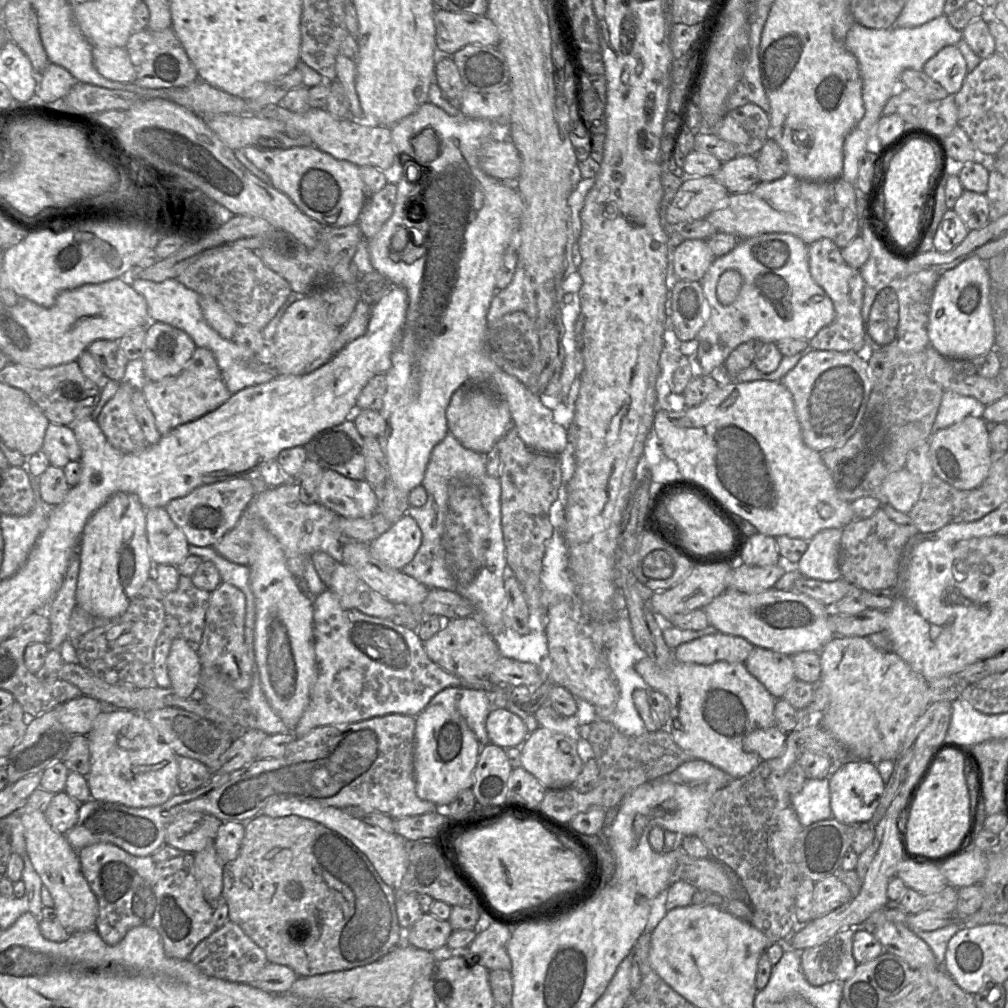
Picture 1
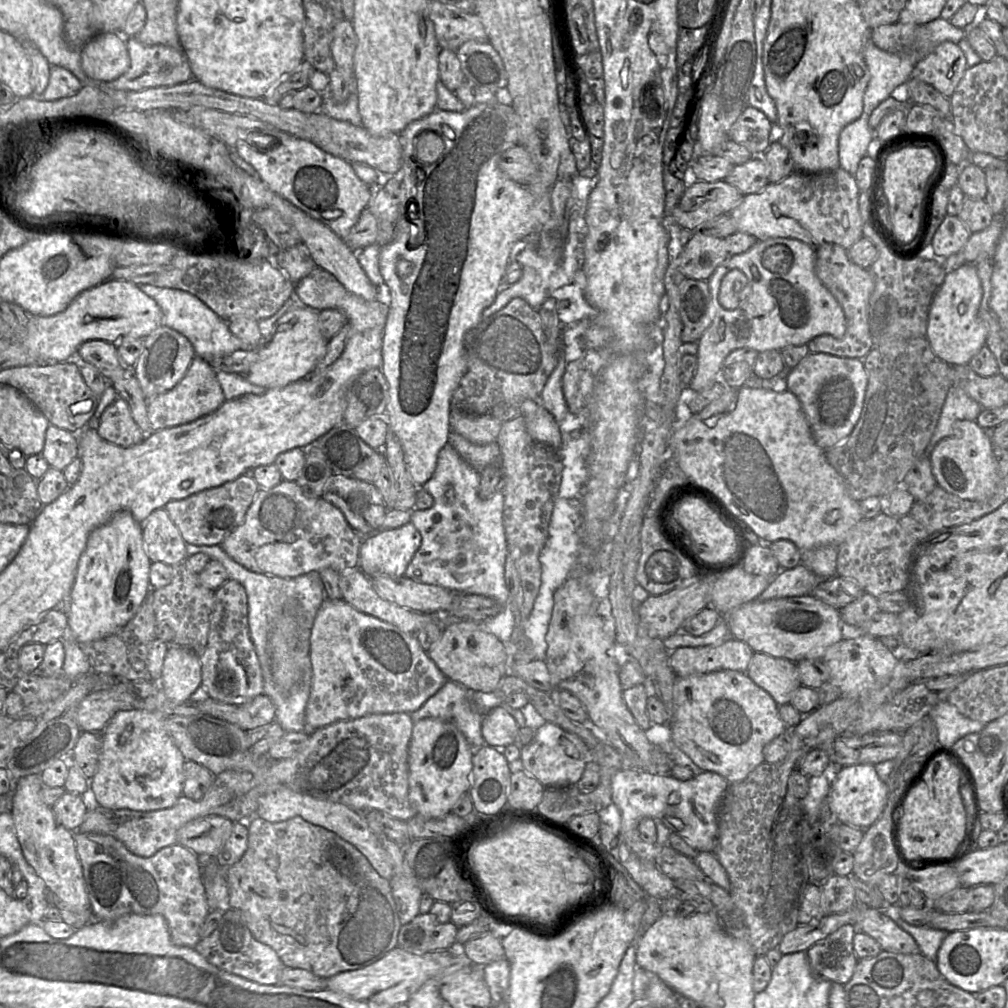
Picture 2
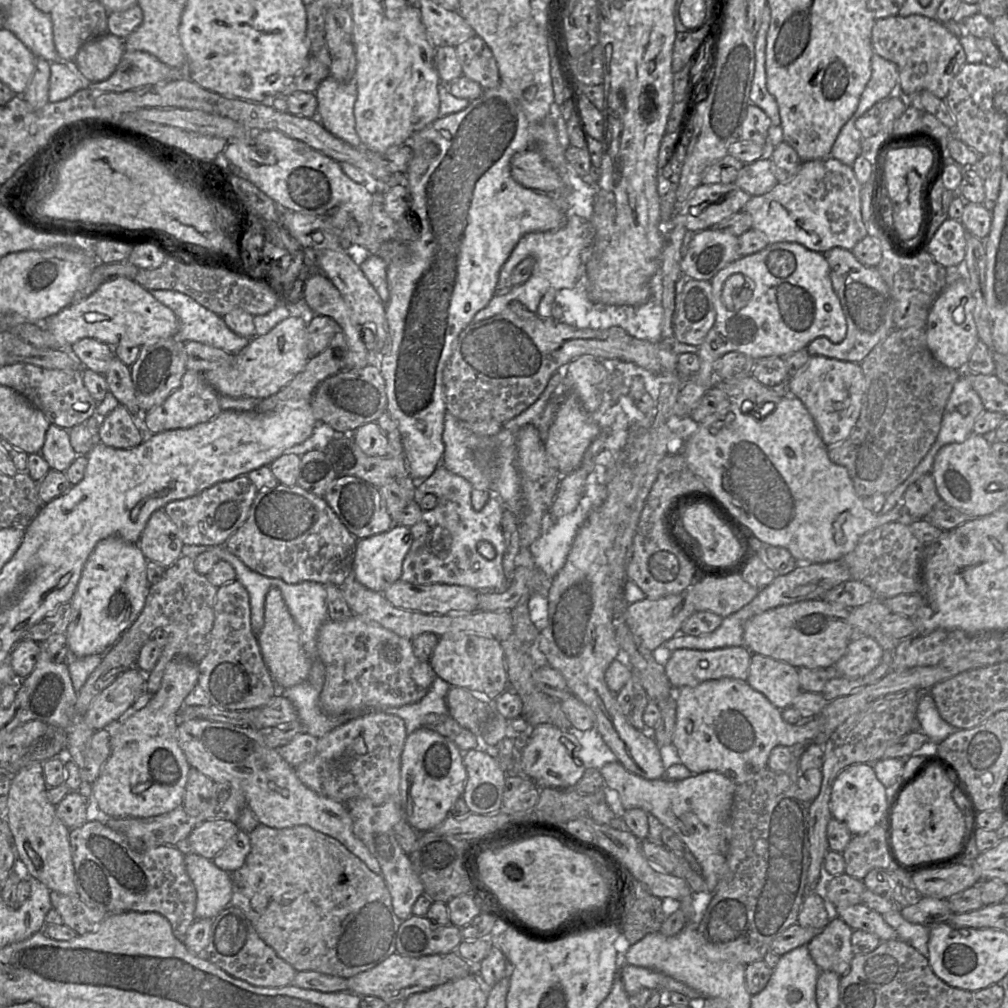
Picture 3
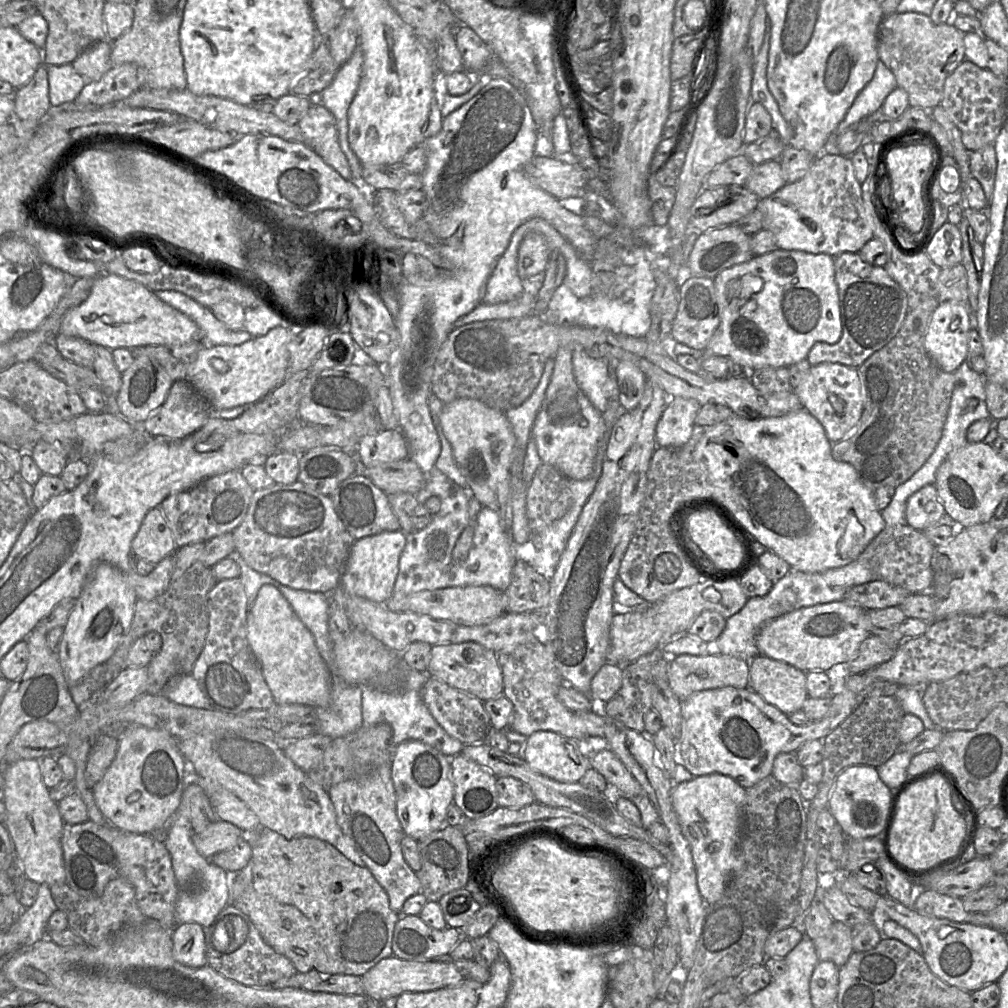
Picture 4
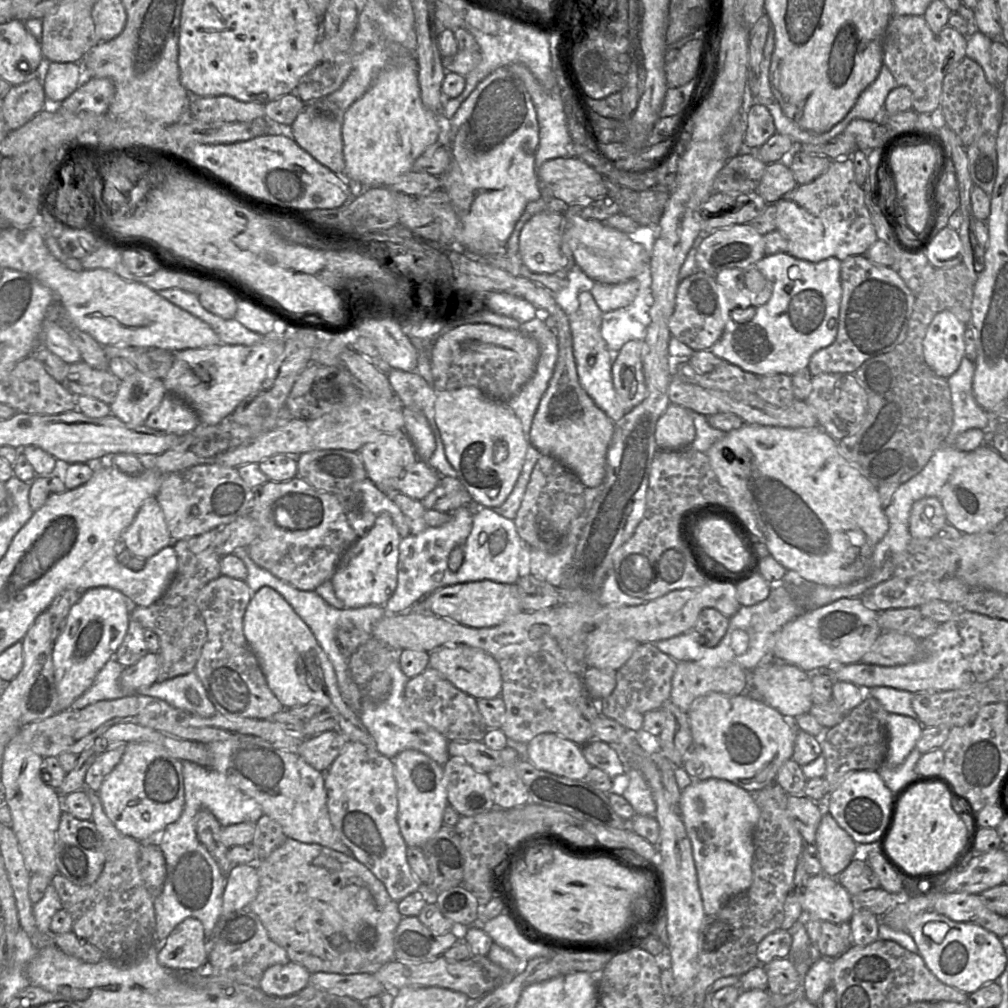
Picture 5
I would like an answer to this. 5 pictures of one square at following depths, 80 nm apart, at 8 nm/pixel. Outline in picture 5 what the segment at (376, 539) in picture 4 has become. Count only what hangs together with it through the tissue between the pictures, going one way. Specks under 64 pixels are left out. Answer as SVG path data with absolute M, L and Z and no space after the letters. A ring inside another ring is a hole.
M380 514L365 536L358 538L342 555L331 578L336 597L345 608L384 606L397 586L397 562L401 537L388 514Z

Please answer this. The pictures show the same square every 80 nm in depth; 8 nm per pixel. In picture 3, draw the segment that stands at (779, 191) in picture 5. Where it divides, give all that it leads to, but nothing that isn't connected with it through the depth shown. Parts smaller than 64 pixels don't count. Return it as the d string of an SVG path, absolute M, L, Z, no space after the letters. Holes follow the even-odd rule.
M769 157L745 164L734 184L751 197L764 195L778 184L774 174L774 164Z

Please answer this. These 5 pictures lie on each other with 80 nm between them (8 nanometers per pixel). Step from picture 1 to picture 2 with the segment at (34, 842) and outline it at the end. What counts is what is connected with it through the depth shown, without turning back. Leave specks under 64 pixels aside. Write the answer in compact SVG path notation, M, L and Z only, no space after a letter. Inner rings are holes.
M38 774L24 776L14 782L11 815L22 854L47 889L74 912L90 910L83 872L77 856L74 832L60 825L52 811L40 797L44 785Z

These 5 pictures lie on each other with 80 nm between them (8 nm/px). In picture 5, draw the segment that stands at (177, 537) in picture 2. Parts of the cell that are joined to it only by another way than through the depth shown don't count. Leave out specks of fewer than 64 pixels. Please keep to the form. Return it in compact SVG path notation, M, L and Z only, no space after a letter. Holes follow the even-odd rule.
M155 497L141 505L133 522L122 533L121 540L136 557L144 559L173 545L164 513Z

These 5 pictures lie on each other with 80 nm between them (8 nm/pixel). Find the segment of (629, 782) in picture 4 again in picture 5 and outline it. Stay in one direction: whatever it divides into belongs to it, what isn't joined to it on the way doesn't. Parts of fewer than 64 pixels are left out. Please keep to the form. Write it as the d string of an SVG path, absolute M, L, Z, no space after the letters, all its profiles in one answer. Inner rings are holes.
M598 739L581 746L581 751L591 767L605 772L611 779L624 775L627 767L622 763L622 756L616 747Z

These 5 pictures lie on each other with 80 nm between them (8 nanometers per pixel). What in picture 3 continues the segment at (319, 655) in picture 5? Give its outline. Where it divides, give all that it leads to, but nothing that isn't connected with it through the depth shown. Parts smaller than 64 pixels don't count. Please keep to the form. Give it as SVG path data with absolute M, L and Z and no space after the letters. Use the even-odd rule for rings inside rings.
M277 588L268 591L264 602L264 625L256 635L262 659L278 690L295 686L308 678L311 660L303 651L297 626Z

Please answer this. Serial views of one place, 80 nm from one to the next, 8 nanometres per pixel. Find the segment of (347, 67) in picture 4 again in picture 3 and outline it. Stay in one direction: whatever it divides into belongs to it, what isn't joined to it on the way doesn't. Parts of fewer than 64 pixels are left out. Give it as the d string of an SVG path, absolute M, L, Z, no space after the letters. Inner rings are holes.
M330 75L323 80L315 91L318 102L316 118L334 136L352 147L361 146L360 138L356 132L354 105L357 99L357 85L355 75L348 82L341 83Z

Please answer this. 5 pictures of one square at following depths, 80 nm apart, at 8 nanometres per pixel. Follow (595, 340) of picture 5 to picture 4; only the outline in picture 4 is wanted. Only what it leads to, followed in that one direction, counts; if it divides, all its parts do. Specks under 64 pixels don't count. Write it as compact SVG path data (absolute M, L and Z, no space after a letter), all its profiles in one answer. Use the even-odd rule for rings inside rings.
M575 349L572 366L575 380L592 405L603 412L607 406L605 385L608 379L607 357L594 358L584 349Z

